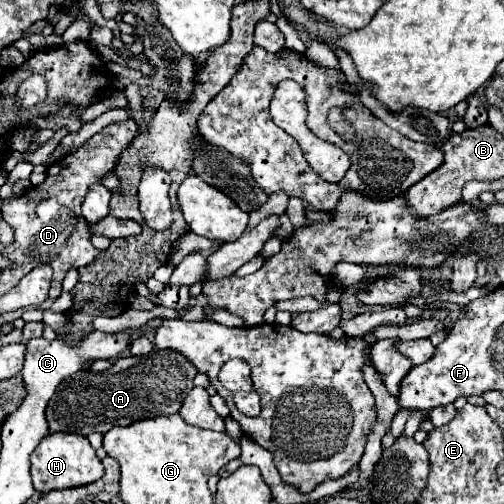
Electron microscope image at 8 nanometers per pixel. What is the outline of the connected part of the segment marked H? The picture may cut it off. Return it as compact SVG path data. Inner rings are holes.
M68 432L48 434L40 442L38 450L34 450L34 454L30 456L30 462L32 462L32 482L40 494L46 494L50 490L84 486L98 480L104 474L104 468L96 458L96 452L90 446L90 442L80 434L68 434Z

